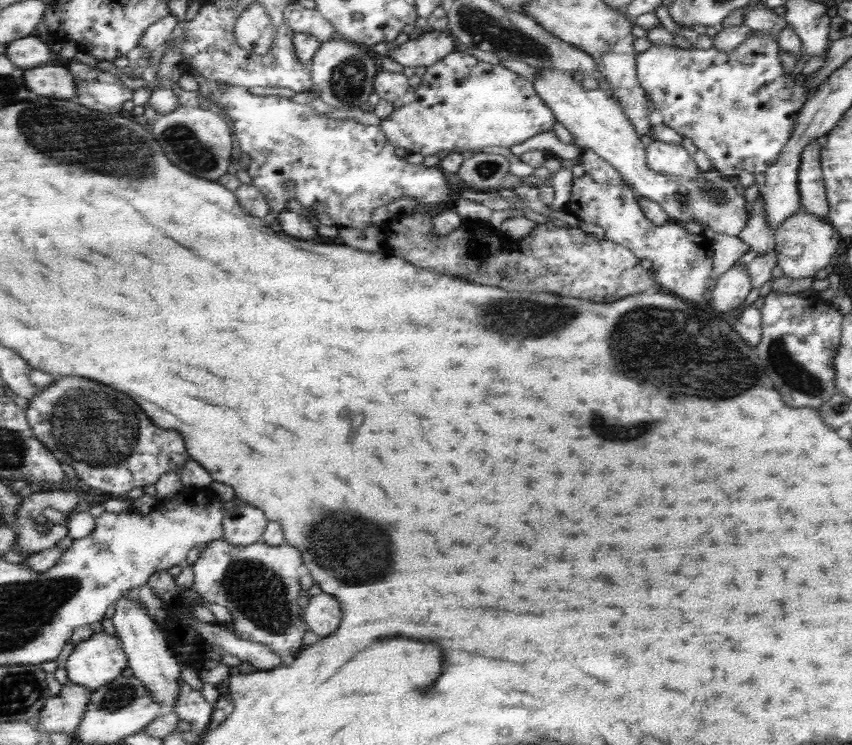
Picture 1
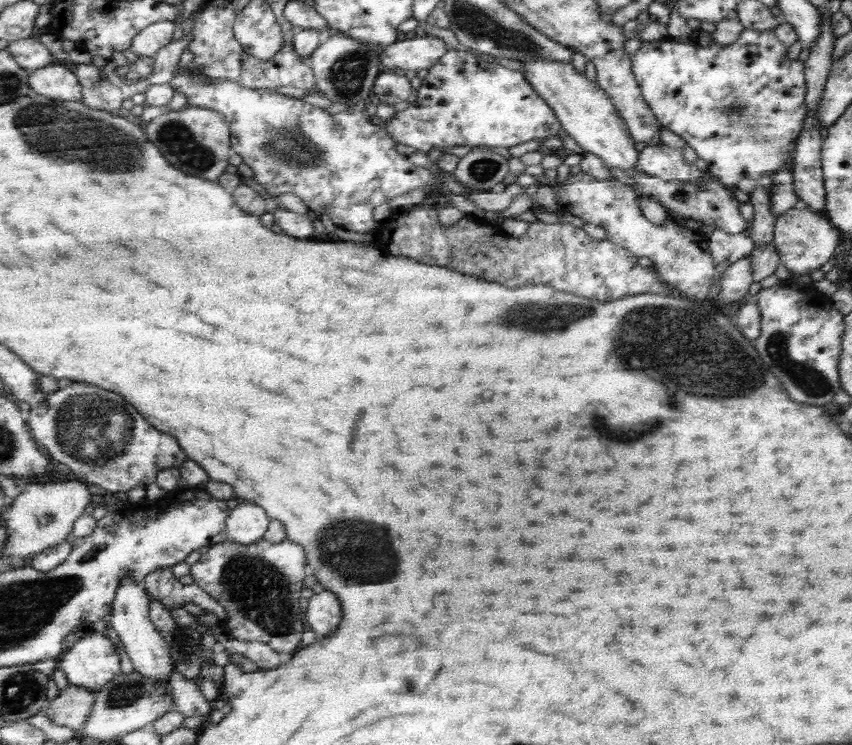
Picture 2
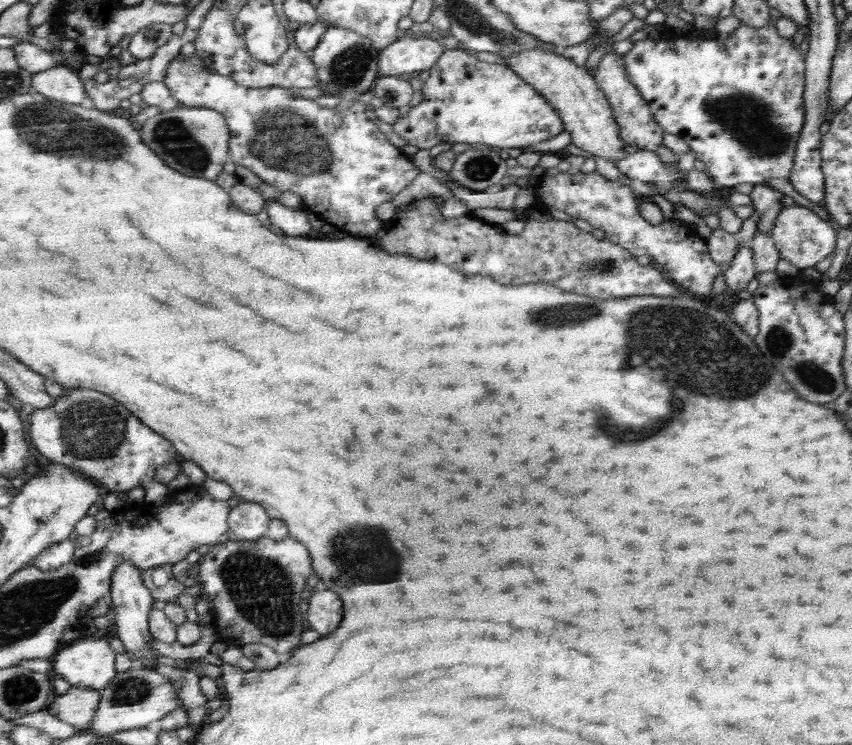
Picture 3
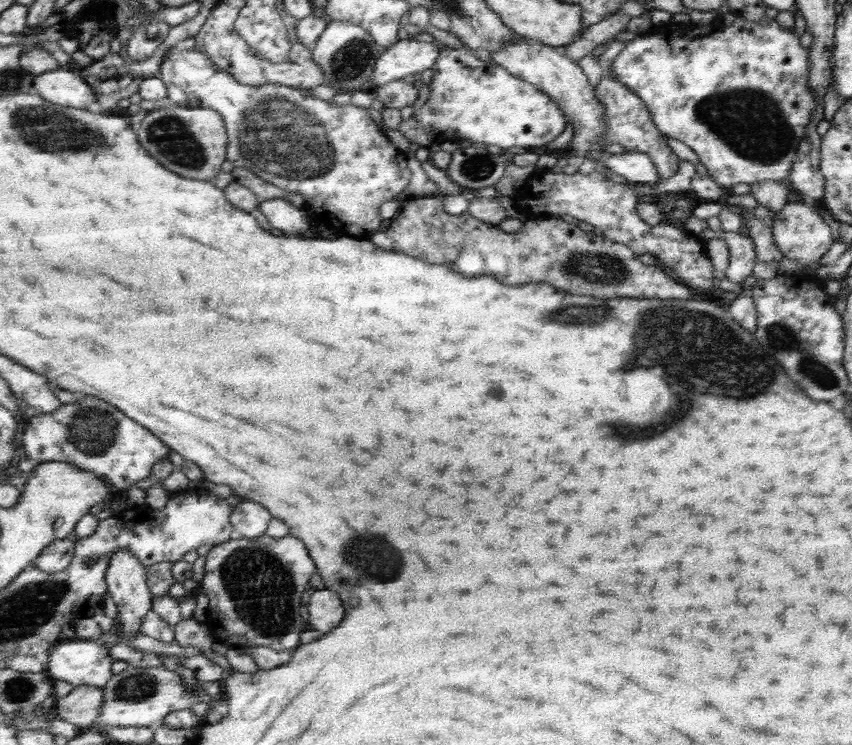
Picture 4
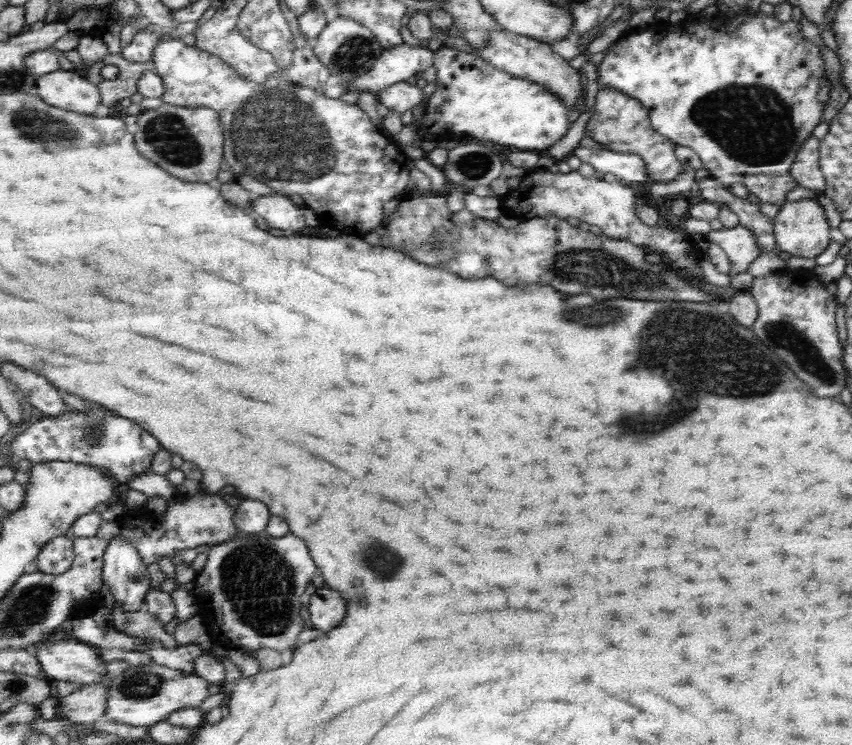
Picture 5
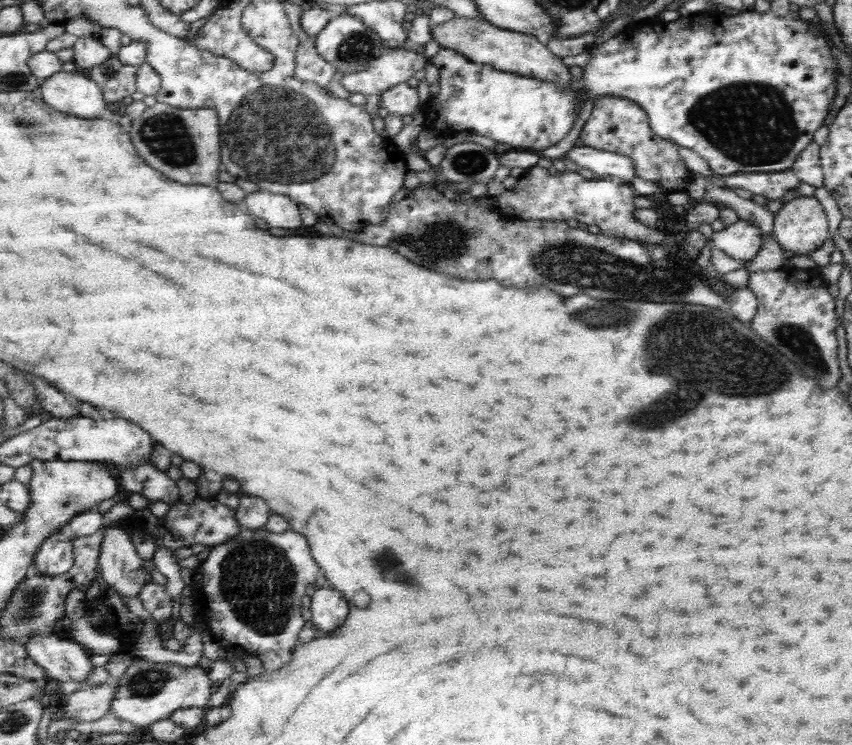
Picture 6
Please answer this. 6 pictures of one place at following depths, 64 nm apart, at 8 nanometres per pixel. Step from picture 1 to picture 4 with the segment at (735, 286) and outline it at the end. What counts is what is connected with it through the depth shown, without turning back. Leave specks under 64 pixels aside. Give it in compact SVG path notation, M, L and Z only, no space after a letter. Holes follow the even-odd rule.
M707 228L697 236L703 242L709 238L717 238L717 236L721 236L725 240L727 250L729 250L729 266L725 270L725 278L729 278L733 284L741 284L745 278L751 276L753 266L757 262L757 254L755 254L755 246L747 234L743 234L743 232L725 234L725 232L713 232Z

